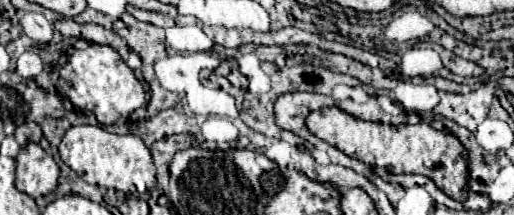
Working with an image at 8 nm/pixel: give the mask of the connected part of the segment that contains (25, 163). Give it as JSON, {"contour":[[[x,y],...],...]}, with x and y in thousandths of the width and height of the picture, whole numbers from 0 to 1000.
{"contour":[[[54,660],[31,726],[31,874],[62,921],[101,893],[113,856],[113,772],[74,670]]]}

